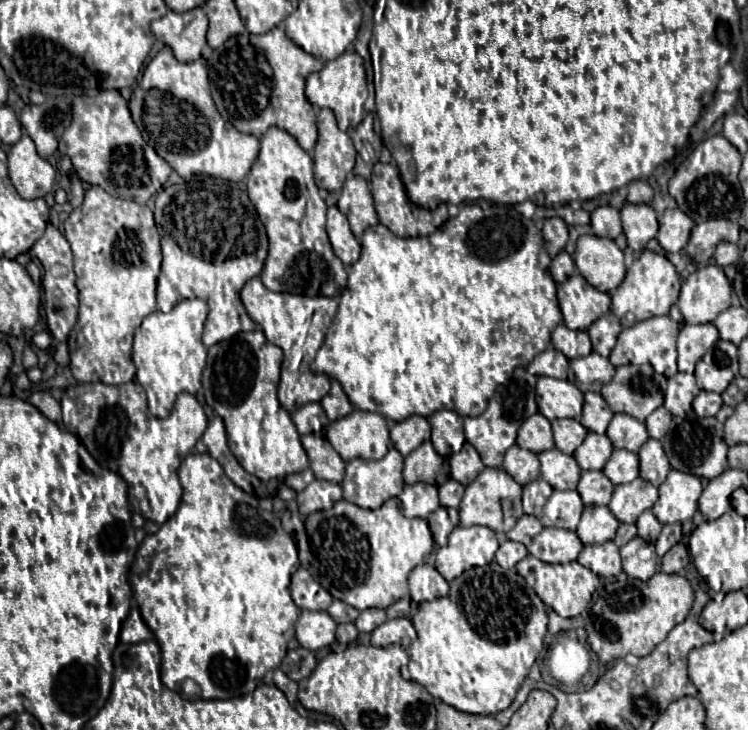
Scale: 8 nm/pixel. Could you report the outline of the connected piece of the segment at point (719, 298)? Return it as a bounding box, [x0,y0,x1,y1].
[677,263,731,323]

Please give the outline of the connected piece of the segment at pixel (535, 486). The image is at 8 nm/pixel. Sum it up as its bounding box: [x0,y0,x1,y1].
[523,479,553,515]

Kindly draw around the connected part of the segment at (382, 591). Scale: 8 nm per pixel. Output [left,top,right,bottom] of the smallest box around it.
[297,497,433,611]

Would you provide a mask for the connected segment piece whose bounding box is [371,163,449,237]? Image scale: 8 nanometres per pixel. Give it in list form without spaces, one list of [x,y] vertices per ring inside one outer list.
[[[375,163],[373,177],[371,177],[371,193],[375,199],[375,209],[379,215],[379,221],[389,227],[399,237],[423,237],[433,233],[439,225],[443,225],[449,218],[448,208],[445,203],[440,204],[435,210],[421,209],[409,201],[399,171],[391,163]]]

